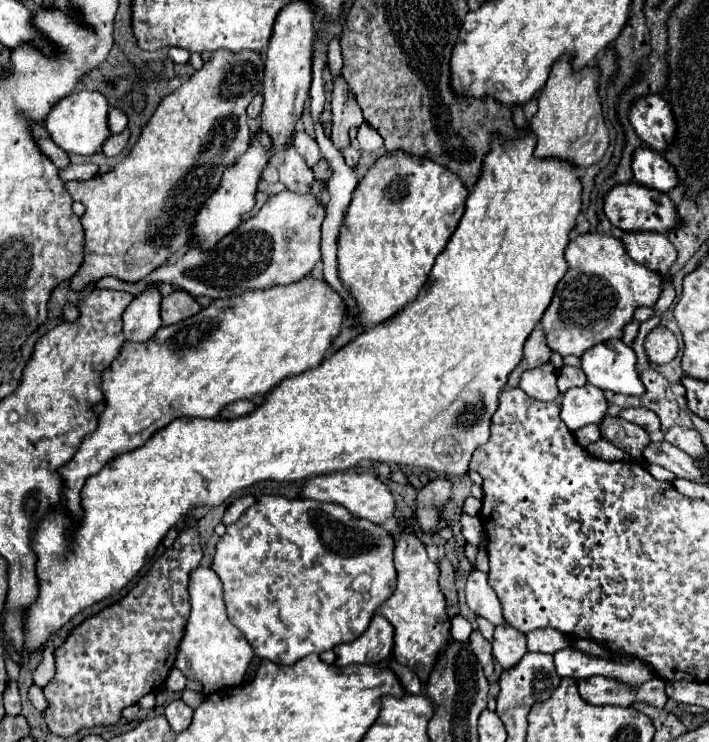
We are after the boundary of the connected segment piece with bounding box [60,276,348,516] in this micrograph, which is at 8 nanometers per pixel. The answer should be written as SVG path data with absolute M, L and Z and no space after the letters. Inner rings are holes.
M306 276L300 282L270 286L262 290L244 290L230 298L214 300L210 306L202 308L192 318L162 326L152 340L144 344L126 342L120 358L112 362L102 378L102 388L106 394L106 410L98 418L98 428L84 438L74 458L60 468L66 482L64 504L72 516L80 516L80 490L88 476L100 472L112 458L136 450L146 444L146 440L168 426L174 418L212 418L218 416L220 408L236 400L250 400L268 394L280 380L304 370L316 368L336 336L340 334L342 322L348 314L348 306L342 296L324 280L316 276Z

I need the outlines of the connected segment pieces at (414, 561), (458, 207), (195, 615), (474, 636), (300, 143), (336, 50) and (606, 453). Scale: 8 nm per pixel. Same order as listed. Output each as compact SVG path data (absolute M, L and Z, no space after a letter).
M404 520L404 528L394 534L394 566L398 572L396 590L380 604L378 612L394 626L394 658L426 682L442 646L446 646L450 638L450 618L446 614L446 600L438 588L440 570L426 556L426 548L408 520Z
M386 152L372 164L354 190L338 236L338 272L362 308L360 326L364 330L394 316L418 296L420 288L426 284L436 256L446 248L462 218L466 196L468 192L462 180L432 160L412 158L404 152Z
M200 566L190 574L188 592L190 592L192 612L186 624L184 638L178 646L178 656L176 656L174 666L188 680L202 682L202 686L206 688L206 694L240 684L252 660L252 648L248 648L244 634L240 634L240 630L236 630L236 626L228 622L226 608L222 602L220 580L210 568Z
M474 630L470 634L470 648L474 650L474 654L478 656L482 668L484 668L484 674L486 678L492 676L494 672L494 658L492 658L492 644L480 634L480 630Z
M304 130L294 132L292 142L294 142L294 146L296 146L296 152L306 160L308 166L314 166L314 164L320 160L320 150L318 150L316 140L310 138Z
M338 36L329 43L328 68L330 69L333 79L341 73L342 66L343 58L340 48L340 36Z
M600 438L600 440L594 442L594 444L590 444L586 450L588 450L592 456L602 458L602 460L628 460L628 458L630 458L624 450L612 446L612 444L610 444L608 440L604 440L604 438Z

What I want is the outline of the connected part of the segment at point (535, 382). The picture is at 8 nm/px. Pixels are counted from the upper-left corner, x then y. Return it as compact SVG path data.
M550 362L542 368L534 368L522 374L520 380L520 388L542 402L552 402L560 396L558 388L556 388L556 370L550 366Z

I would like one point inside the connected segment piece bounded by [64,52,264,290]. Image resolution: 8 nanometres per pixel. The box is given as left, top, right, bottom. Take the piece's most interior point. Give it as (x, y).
(137, 215)

